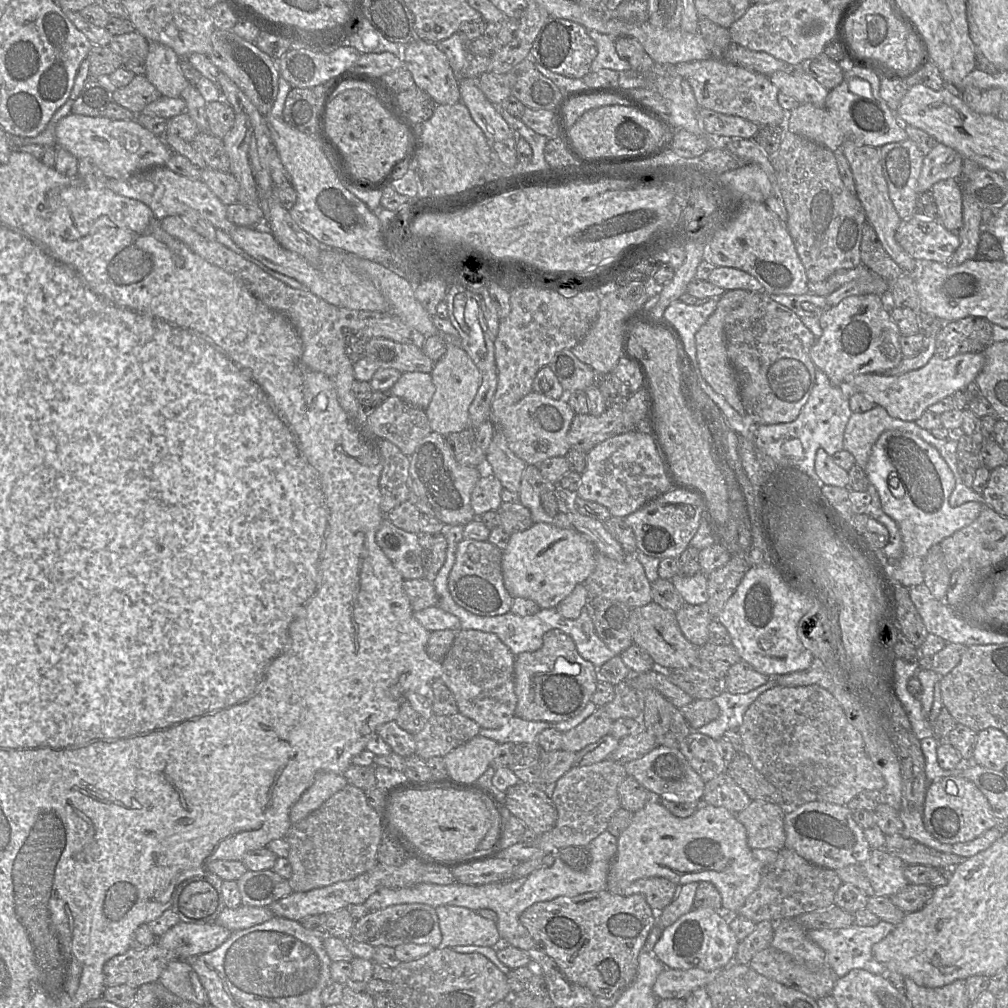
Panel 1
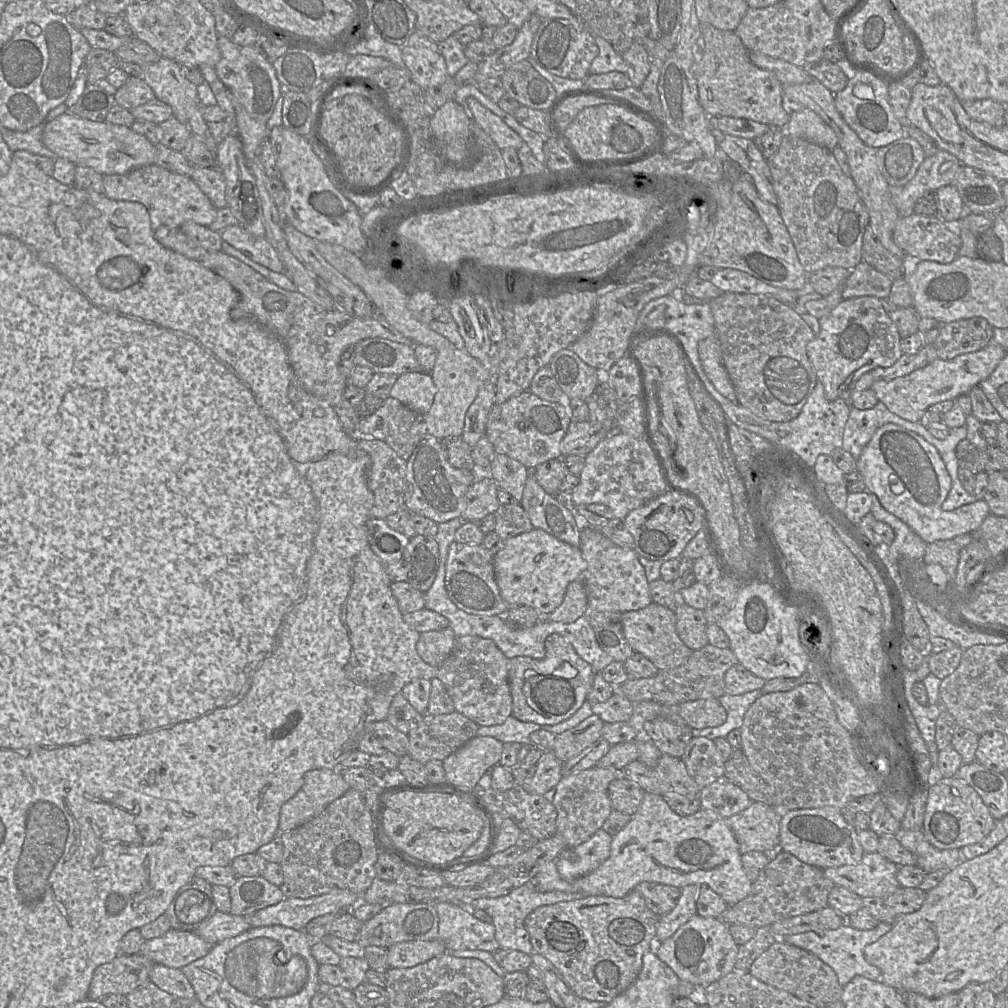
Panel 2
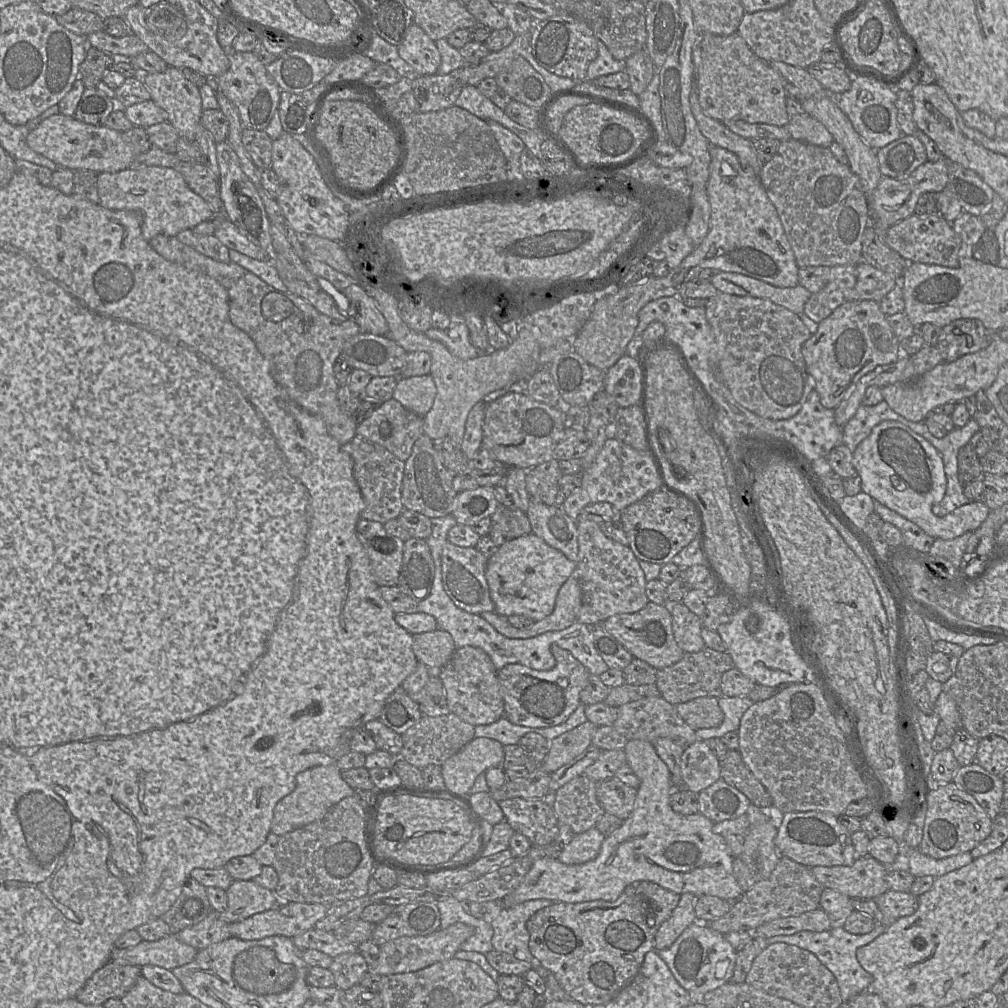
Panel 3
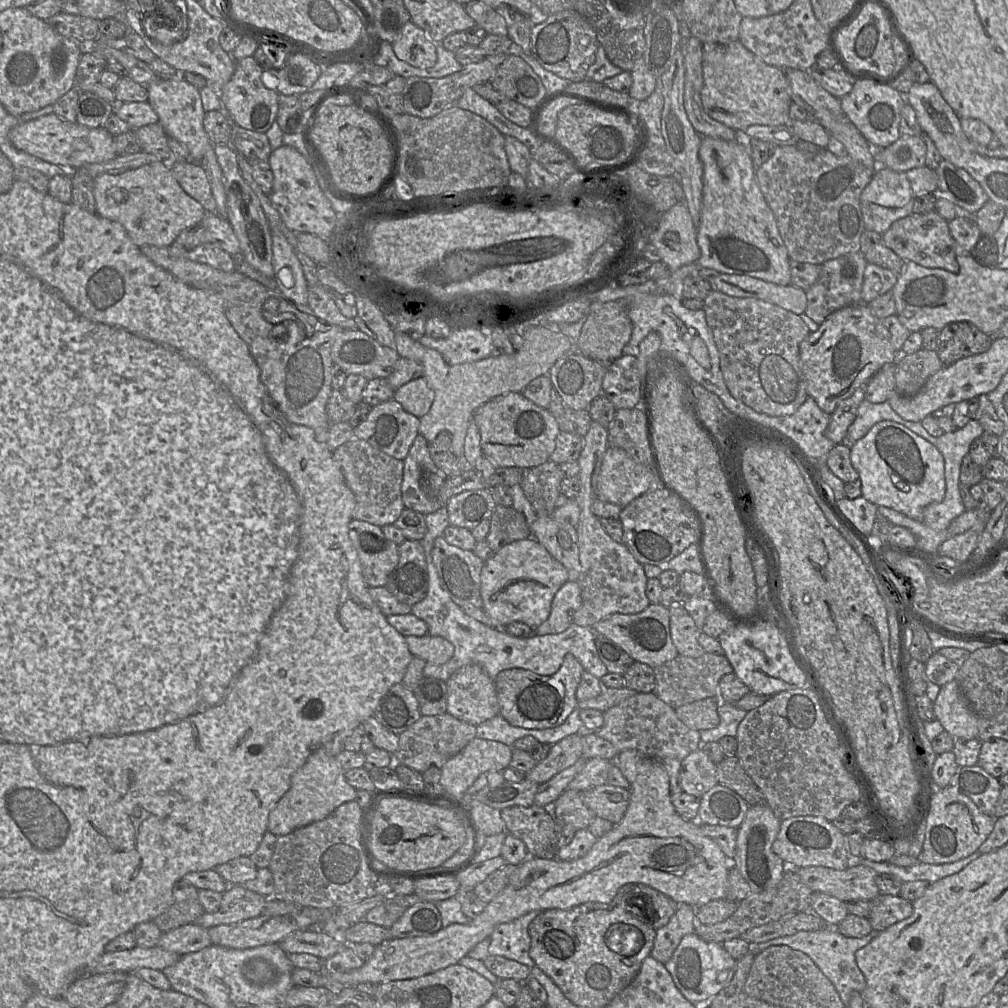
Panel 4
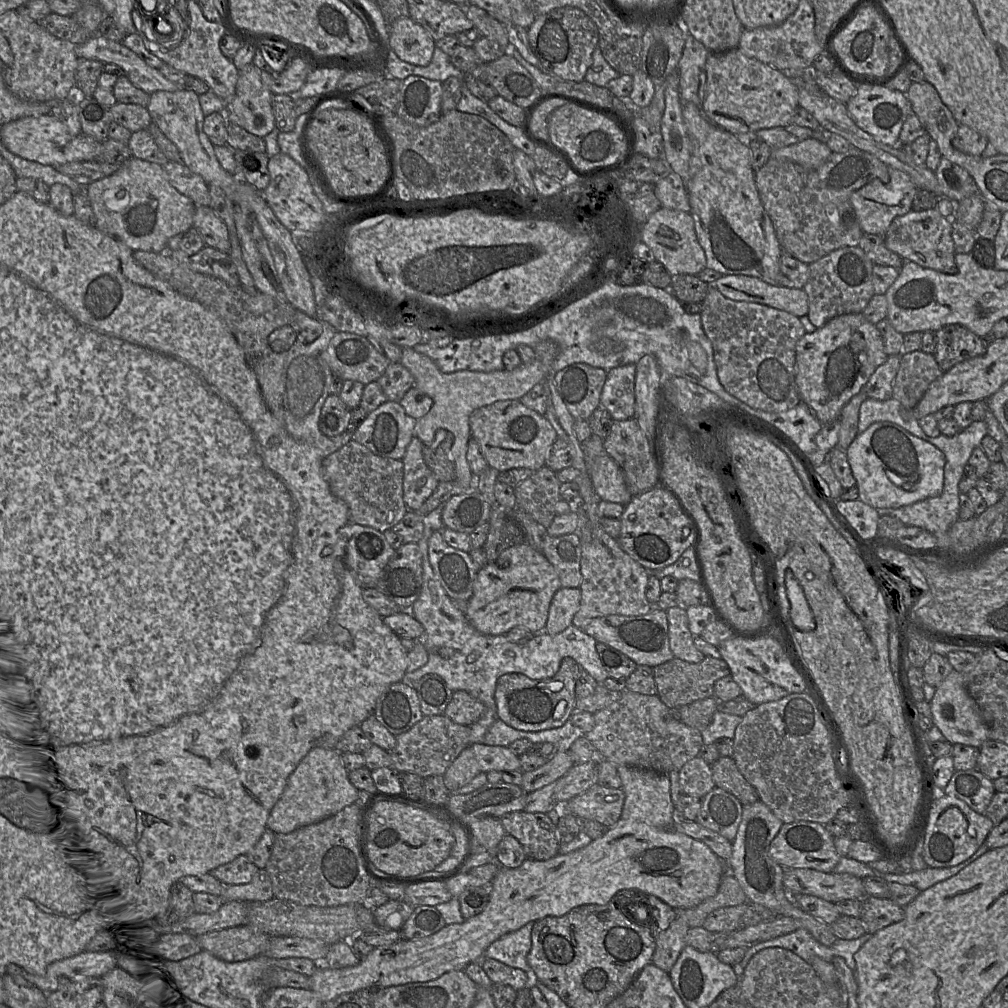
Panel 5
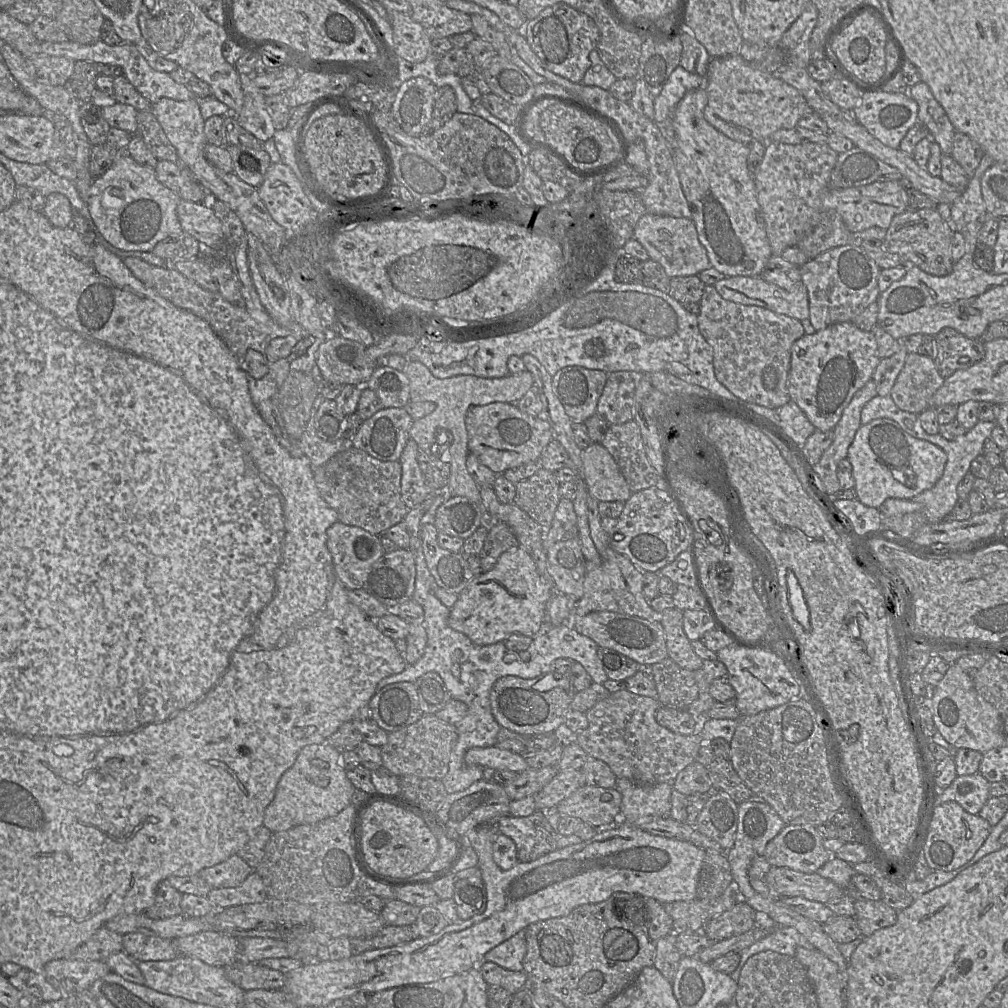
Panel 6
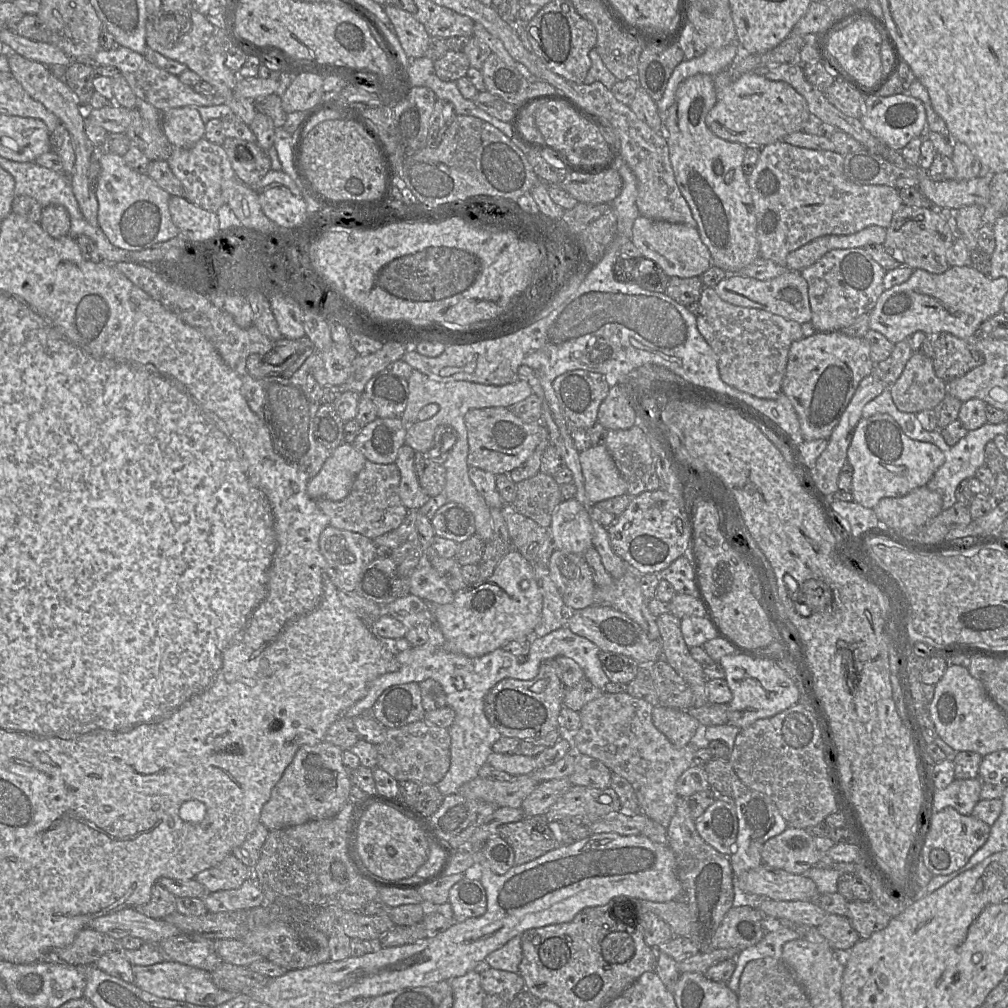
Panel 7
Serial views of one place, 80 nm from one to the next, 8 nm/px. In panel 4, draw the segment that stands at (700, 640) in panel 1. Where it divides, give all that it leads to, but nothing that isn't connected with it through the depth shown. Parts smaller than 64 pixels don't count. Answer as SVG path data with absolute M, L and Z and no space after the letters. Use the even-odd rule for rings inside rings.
M672 605L670 611L670 634L679 655L697 658L705 653L699 644L700 629L681 605Z

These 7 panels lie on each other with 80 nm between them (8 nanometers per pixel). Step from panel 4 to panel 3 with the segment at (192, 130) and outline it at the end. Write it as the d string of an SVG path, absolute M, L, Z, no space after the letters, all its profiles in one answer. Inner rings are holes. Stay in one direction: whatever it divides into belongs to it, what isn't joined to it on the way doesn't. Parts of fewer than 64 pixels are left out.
M171 66L161 73L147 73L143 76L143 82L150 92L151 100L166 111L168 121L175 127L180 137L194 141L203 112L199 87L187 80L181 69Z

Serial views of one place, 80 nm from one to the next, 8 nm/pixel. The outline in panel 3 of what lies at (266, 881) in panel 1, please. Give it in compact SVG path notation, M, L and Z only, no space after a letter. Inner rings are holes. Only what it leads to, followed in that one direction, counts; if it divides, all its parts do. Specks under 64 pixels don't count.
M233 880L226 892L228 906L225 911L217 913L226 923L244 920L281 903L275 891L272 892L253 880Z

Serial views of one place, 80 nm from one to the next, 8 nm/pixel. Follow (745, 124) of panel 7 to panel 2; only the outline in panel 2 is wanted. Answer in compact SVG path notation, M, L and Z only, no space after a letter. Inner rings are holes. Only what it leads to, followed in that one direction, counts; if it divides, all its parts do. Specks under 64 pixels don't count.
M701 24L701 40L699 56L694 64L694 76L697 80L698 100L708 116L727 116L745 118L768 125L785 129L789 117L782 107L783 89L777 77L767 70L755 66L749 59L749 51L743 45L735 31L720 30L710 24Z

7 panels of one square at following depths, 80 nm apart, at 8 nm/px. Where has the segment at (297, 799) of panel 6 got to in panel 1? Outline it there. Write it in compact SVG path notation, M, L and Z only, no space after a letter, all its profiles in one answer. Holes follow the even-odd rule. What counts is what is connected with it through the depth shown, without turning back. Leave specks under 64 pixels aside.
M318 772L311 787L292 806L289 813L291 823L296 824L308 817L347 784L348 782L343 775Z

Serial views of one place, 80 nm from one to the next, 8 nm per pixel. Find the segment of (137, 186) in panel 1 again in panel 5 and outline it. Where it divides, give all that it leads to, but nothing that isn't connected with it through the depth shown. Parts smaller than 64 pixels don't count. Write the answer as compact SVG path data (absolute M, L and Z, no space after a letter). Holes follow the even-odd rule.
M133 156L124 161L112 175L89 184L86 187L86 195L96 218L96 228L122 241L133 251L167 252L169 239L193 226L197 207L189 197L170 184L162 165Z

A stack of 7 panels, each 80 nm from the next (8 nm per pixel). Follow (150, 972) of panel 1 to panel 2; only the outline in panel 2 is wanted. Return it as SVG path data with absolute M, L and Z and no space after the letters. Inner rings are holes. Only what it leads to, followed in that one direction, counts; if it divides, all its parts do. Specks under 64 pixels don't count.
M141 953L121 954L96 968L88 999L101 1000L108 994L128 995L150 982L150 971L157 964Z

